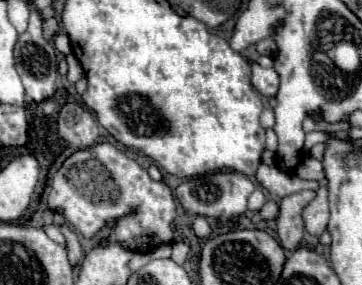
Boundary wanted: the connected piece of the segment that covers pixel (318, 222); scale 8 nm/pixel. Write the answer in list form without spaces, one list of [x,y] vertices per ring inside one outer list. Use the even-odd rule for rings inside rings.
[[[320,188],[316,198],[302,208],[302,220],[304,220],[306,232],[312,234],[312,236],[320,236],[326,230],[328,216],[330,216],[330,212],[328,212],[328,192],[326,192],[326,188]]]

